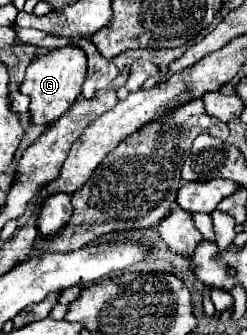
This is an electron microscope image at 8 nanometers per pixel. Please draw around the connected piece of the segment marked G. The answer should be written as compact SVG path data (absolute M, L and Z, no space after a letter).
M68 44L64 48L52 50L42 54L30 62L26 68L26 78L20 84L20 92L30 96L30 114L34 124L52 124L58 120L70 106L74 104L76 96L82 92L82 84L86 80L86 54L80 46Z

